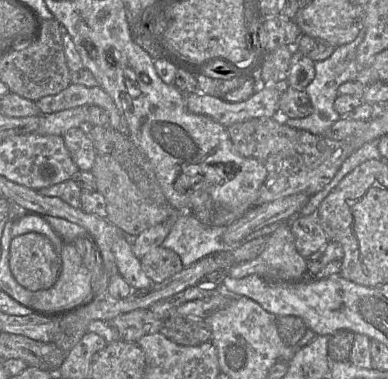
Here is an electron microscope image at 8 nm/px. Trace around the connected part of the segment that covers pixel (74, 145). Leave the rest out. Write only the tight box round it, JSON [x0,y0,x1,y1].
[63,127,97,171]

